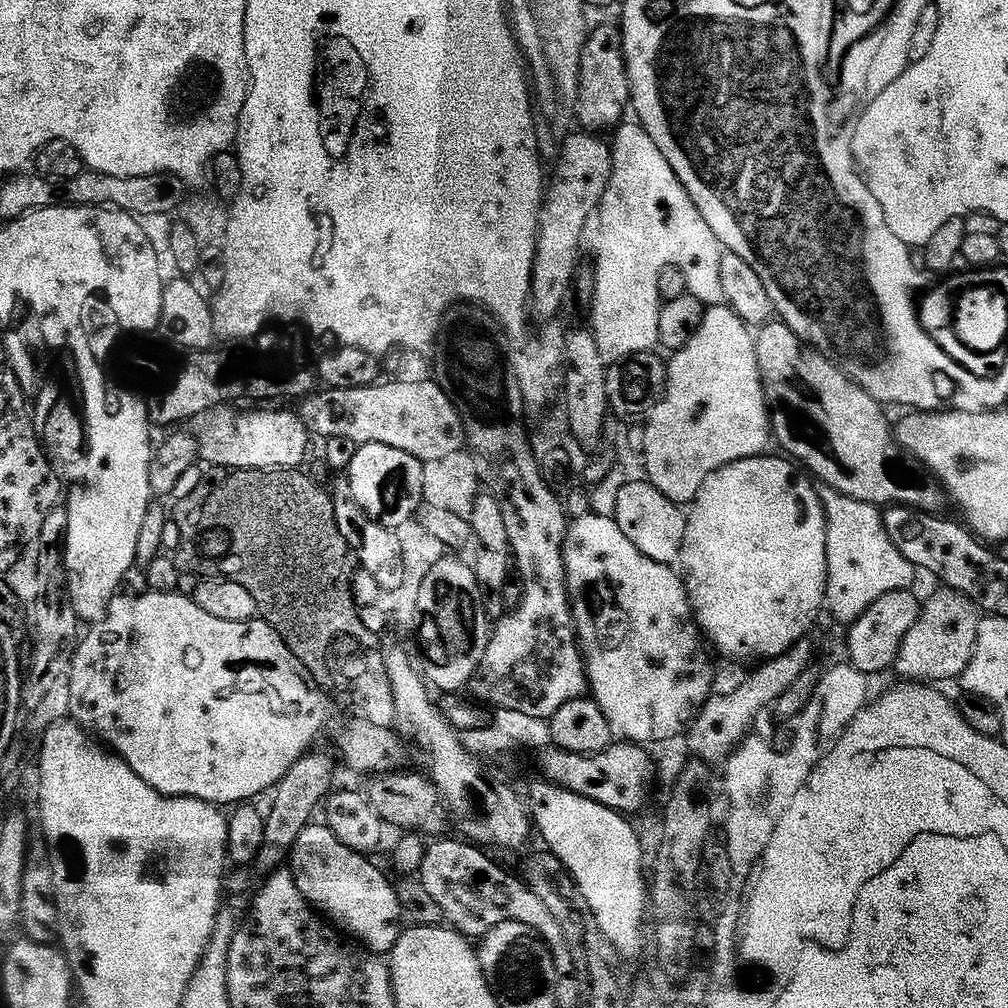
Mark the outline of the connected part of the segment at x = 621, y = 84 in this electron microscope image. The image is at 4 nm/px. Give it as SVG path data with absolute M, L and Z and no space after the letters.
M615 23L600 24L588 33L588 41L582 50L582 66L580 67L580 101L576 103L575 119L580 119L580 124L585 133L603 134L602 132L615 130L625 123L632 99L632 87L628 85L628 67L624 61L623 38L621 31Z

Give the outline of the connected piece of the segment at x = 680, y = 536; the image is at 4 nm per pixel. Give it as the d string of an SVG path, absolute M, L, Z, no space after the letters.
M632 478L618 496L616 525L638 546L646 558L659 564L675 565L681 559L684 550L684 539L688 529L688 517L685 509L674 503L662 490L658 490L647 479Z

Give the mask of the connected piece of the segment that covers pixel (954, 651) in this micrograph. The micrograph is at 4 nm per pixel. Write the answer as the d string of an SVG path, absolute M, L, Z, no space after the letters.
M955 590L940 591L944 592L936 592L928 601L926 599L923 601L918 622L914 622L910 634L906 634L906 638L900 647L900 657L896 659L894 665L895 671L901 677L912 682L936 682L932 680L952 680L955 676L956 679L963 677L976 649L978 626L982 619L982 612L979 612L972 605L975 604L973 597Z

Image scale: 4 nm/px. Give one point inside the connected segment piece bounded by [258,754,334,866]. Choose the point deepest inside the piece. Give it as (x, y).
(309, 783)

